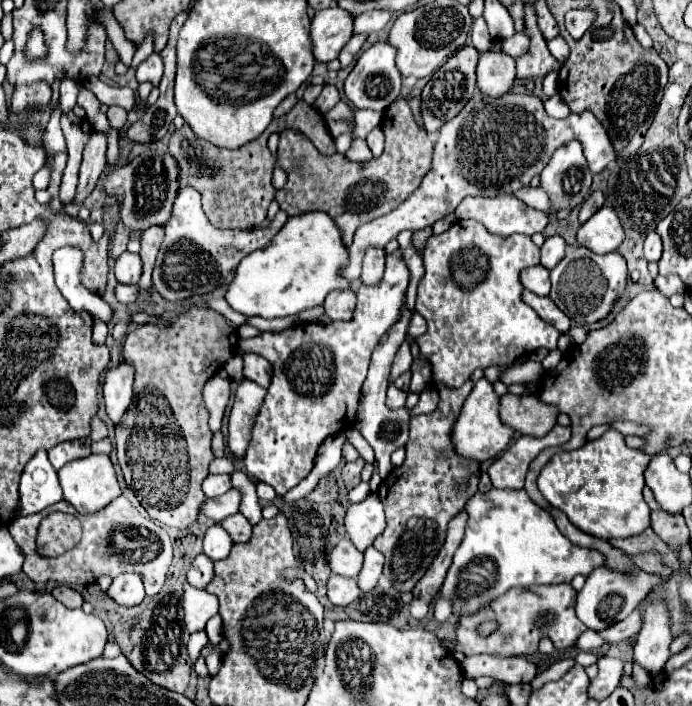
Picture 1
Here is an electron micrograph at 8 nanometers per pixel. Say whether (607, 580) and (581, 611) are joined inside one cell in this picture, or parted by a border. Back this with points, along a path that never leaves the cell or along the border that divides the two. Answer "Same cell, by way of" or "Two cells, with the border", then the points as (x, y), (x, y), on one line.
Same cell, by way of (594, 592)

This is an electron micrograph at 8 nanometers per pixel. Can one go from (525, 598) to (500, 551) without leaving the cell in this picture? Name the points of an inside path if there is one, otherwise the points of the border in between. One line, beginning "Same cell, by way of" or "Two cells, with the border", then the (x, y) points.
Two cells, with the border (458, 619), (462, 615), (475, 614), (485, 604), (501, 597), (512, 587), (519, 589), (531, 587), (532, 585), (571, 583)

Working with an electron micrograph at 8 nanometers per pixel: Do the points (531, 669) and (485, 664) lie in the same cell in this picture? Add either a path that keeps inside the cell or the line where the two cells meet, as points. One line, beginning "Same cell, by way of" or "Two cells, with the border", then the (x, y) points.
Same cell, by way of (508, 673)

